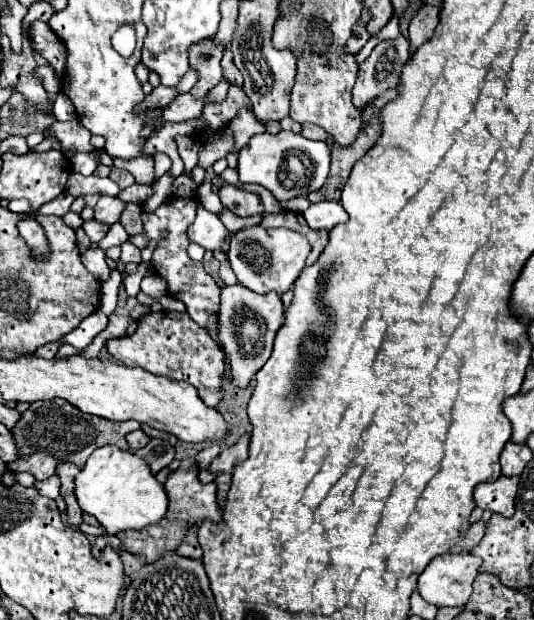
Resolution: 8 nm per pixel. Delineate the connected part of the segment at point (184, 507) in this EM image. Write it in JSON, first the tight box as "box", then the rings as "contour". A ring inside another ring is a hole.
{"box":[115,464,221,562],"contour":[[[193,464],[191,468],[177,468],[173,470],[167,480],[165,480],[165,492],[167,492],[167,498],[169,498],[169,508],[167,508],[167,514],[161,522],[157,522],[157,526],[147,526],[145,530],[127,530],[125,534],[115,534],[115,538],[119,540],[119,546],[133,552],[133,554],[143,554],[147,558],[147,562],[153,562],[157,560],[157,556],[165,554],[165,552],[171,552],[175,550],[183,536],[187,534],[187,528],[191,524],[201,524],[205,518],[211,518],[211,520],[221,520],[221,512],[217,508],[217,484],[211,482],[211,484],[203,484],[199,482],[197,478],[197,466]]]}

